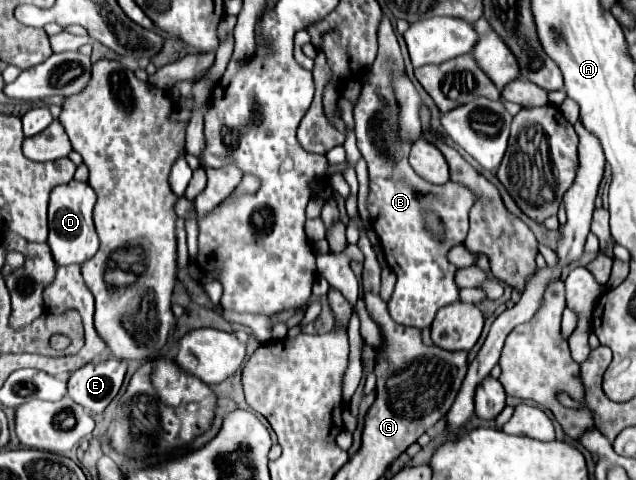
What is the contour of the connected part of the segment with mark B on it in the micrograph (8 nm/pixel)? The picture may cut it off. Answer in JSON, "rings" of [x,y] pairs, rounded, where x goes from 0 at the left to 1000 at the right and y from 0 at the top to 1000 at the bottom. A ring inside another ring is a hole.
{"rings":[[[602,33],[596,54],[596,113],[583,142],[583,163],[571,179],[558,238],[561,308],[580,346],[577,438],[583,467],[596,492],[605,542],[624,571],[621,608],[612,625],[612,654],[624,675],[675,683],[687,646],[722,625],[715,592],[715,554],[703,546],[703,525],[715,508],[728,508],[734,492],[734,446],[747,421],[747,404],[725,383],[678,383],[656,367],[640,338],[646,300],[624,283],[624,213],[615,183],[615,158],[637,150],[621,63]],[[665,438],[681,438],[700,467],[700,504],[687,504],[665,463]]]}

